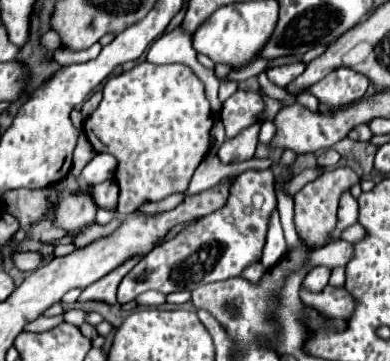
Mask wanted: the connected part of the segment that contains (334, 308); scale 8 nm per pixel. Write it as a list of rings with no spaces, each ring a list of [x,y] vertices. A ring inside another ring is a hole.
[[[327,286],[319,294],[301,290],[301,300],[309,308],[317,310],[319,314],[325,314],[325,316],[331,316],[331,318],[341,318],[341,320],[349,320],[355,306],[357,306],[357,300],[345,288],[337,290],[337,288],[331,288],[331,286]]]

